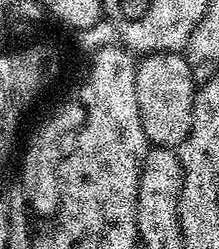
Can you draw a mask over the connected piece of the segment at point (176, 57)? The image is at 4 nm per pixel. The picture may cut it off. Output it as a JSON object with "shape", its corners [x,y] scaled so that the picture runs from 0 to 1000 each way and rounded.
{"shape":[[[836,209],[680,213],[635,233],[621,269],[621,361],[630,365],[630,446],[648,462],[648,510],[680,570],[712,590],[817,590],[858,554],[877,506],[877,450],[904,329],[877,309],[868,253]]]}

